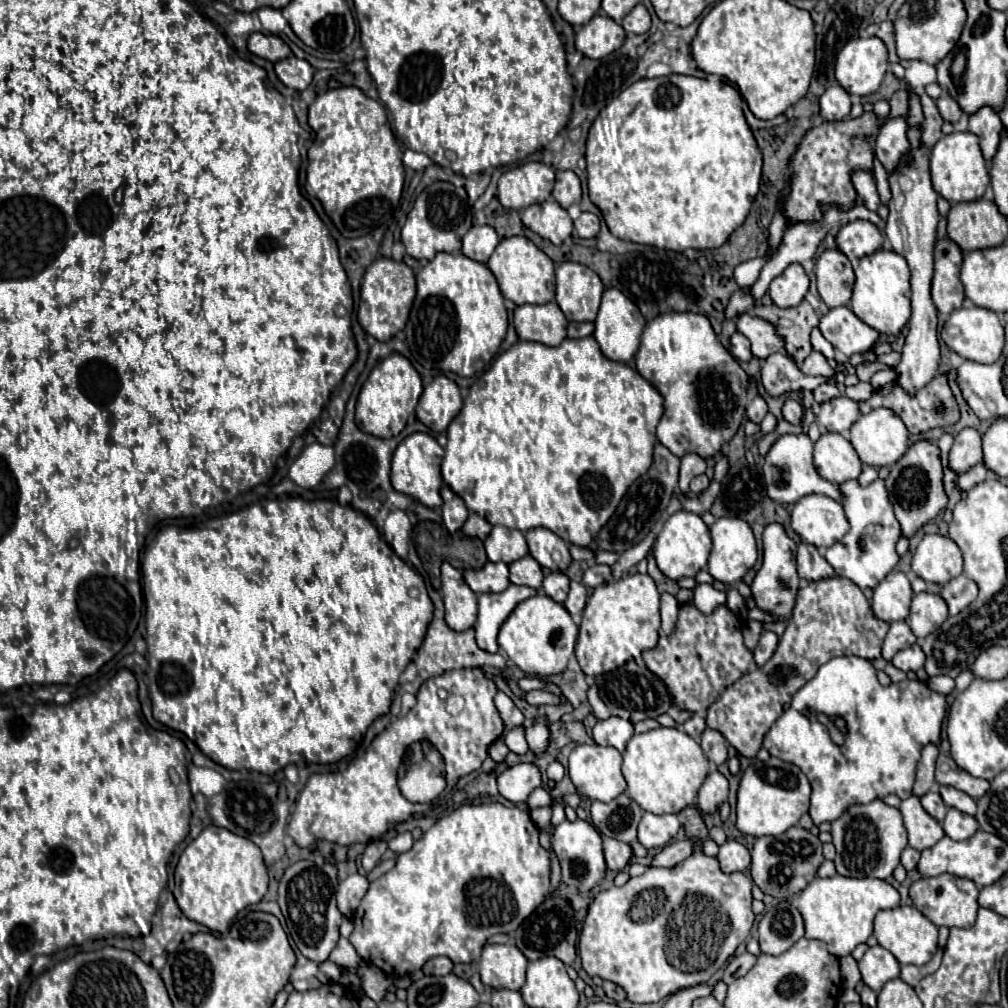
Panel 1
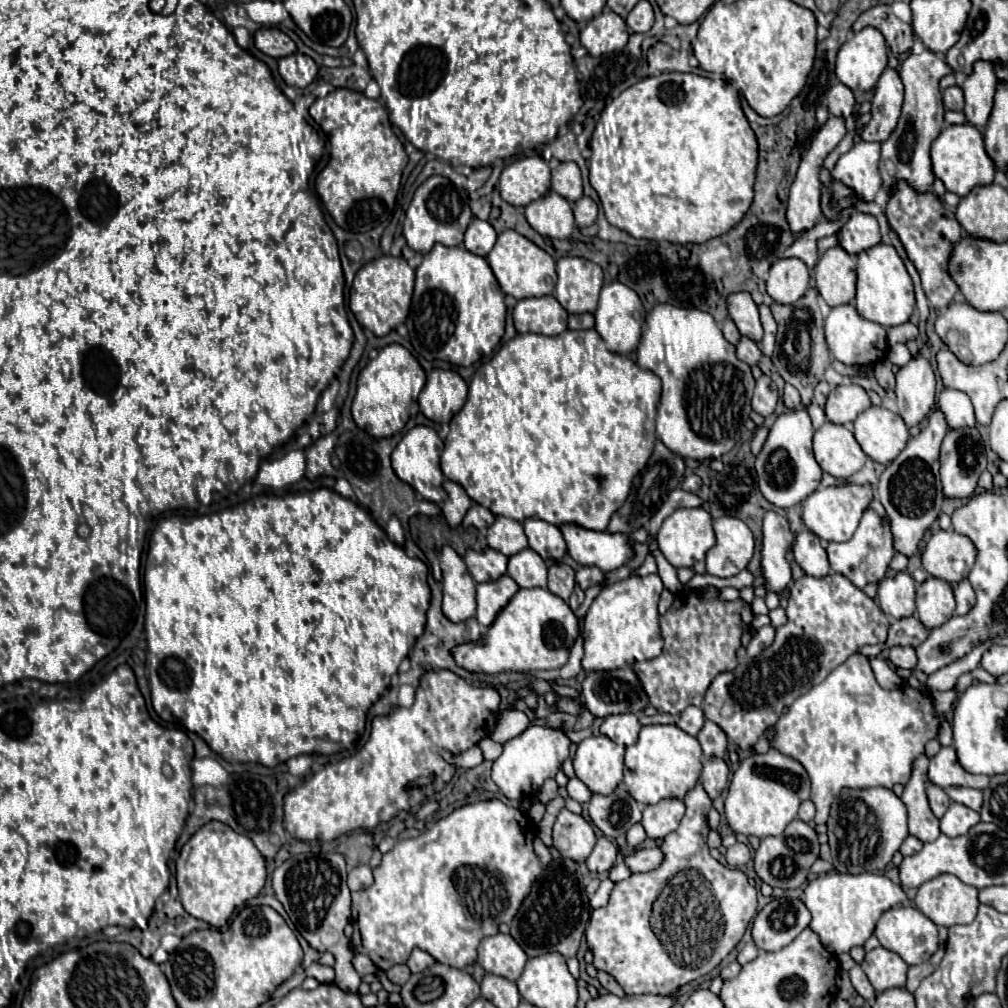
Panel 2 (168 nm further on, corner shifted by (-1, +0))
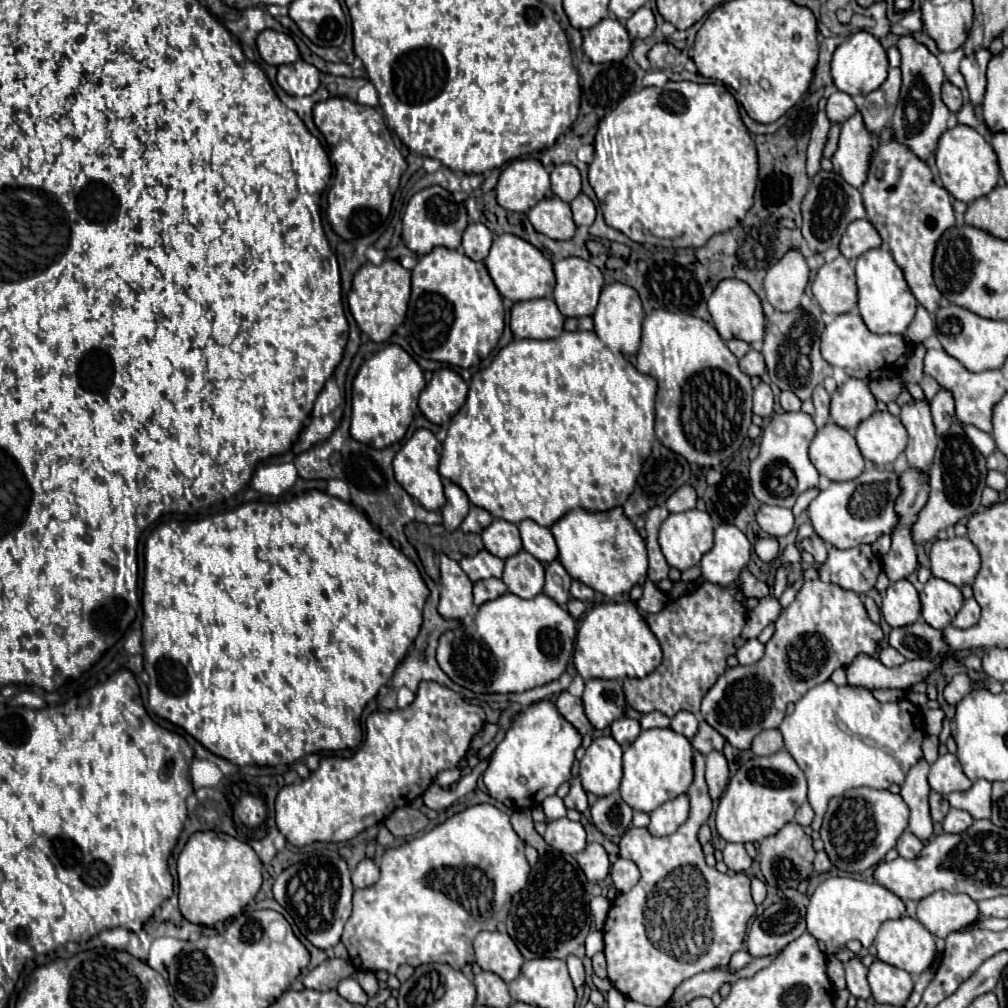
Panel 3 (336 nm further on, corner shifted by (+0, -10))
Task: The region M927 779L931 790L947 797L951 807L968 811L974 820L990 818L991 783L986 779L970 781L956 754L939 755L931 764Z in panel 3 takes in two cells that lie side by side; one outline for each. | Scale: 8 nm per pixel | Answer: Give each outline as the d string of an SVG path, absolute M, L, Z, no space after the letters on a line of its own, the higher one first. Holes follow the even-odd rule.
M946 752L931 764L928 774L931 790L947 797L955 791L968 791L973 782L966 777L956 754Z
M979 779L968 791L955 791L947 795L949 805L968 811L974 820L990 818L992 812L991 783Z

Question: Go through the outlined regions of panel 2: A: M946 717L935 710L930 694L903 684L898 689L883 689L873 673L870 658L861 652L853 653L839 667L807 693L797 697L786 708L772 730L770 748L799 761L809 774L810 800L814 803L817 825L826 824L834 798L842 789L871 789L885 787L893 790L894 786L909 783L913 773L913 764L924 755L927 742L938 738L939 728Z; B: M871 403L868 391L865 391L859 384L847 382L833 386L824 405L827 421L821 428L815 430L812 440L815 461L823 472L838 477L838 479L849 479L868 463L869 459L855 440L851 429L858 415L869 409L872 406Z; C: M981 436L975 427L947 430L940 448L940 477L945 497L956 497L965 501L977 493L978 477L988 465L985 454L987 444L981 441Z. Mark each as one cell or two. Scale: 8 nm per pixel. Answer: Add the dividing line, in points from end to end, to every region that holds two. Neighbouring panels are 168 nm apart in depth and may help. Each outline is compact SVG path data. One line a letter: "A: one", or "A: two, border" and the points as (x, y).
A: one
B: two, border (827, 420), (835, 424), (842, 424), (850, 429)
C: one

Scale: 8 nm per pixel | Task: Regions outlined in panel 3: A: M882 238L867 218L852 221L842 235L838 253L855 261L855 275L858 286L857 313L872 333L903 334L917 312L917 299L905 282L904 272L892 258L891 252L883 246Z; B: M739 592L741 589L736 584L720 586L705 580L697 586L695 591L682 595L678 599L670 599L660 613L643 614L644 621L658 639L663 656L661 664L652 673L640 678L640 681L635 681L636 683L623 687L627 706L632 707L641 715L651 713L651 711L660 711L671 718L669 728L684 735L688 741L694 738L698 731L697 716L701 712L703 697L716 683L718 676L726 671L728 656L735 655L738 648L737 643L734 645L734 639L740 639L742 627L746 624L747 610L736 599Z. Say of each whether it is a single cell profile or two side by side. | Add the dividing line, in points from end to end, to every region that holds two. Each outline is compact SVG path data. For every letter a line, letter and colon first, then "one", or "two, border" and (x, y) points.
A: two, border (882, 246), (865, 250), (853, 260)
B: two, border (697, 715), (689, 710), (679, 710), (671, 718)

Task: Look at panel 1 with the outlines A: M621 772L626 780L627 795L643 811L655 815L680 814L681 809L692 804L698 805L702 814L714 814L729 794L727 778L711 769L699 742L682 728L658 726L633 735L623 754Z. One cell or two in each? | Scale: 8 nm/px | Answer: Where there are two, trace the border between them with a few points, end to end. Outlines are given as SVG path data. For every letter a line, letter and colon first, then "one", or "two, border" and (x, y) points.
A: two, border (710, 768), (697, 790), (695, 803)

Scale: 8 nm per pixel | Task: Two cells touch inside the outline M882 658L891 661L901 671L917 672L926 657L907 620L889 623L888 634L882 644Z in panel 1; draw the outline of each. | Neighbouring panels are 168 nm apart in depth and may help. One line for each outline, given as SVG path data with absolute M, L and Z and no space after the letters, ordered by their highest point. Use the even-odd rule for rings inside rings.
M907 620L893 621L893 623L889 623L888 634L886 634L882 644L881 657L889 662L894 658L895 653L917 643L918 640L915 634L912 633Z
M920 644L910 645L906 649L901 649L898 653L895 653L894 658L891 659L892 665L897 667L901 671L917 672L924 666L926 657L924 651L920 647Z

